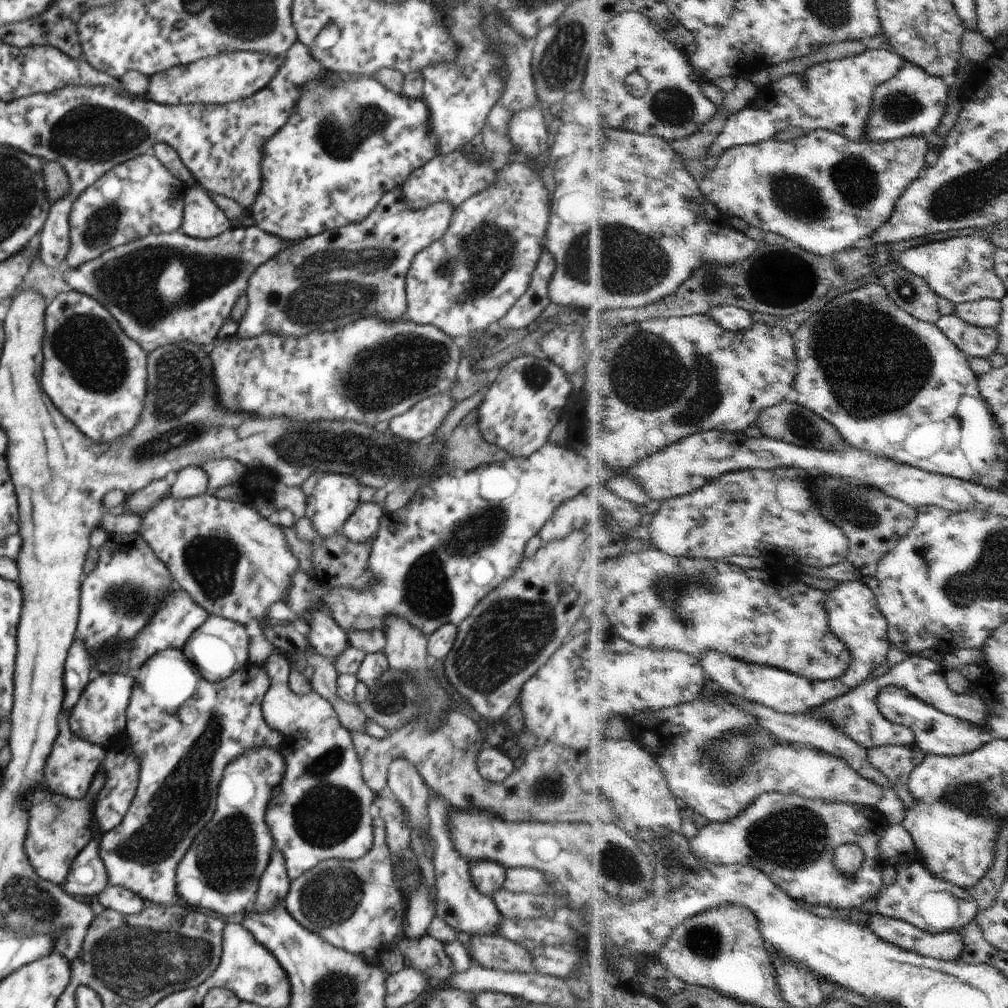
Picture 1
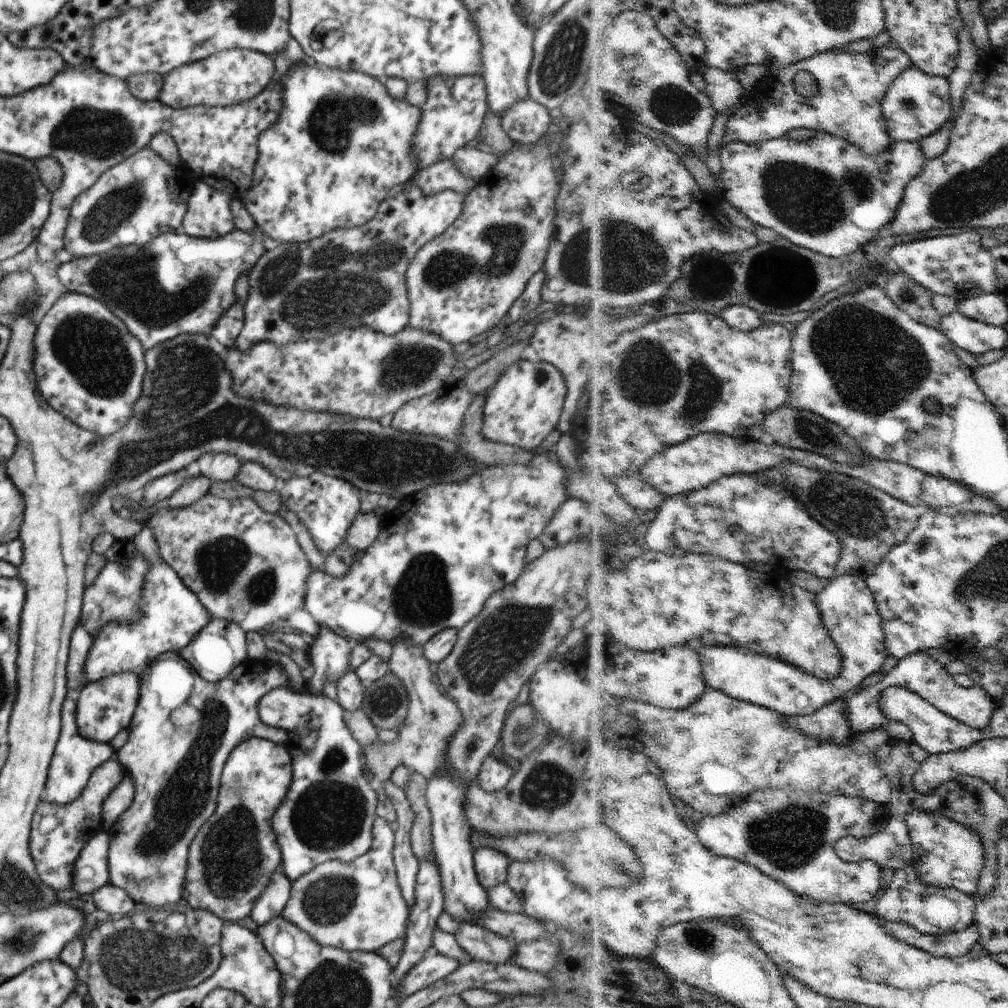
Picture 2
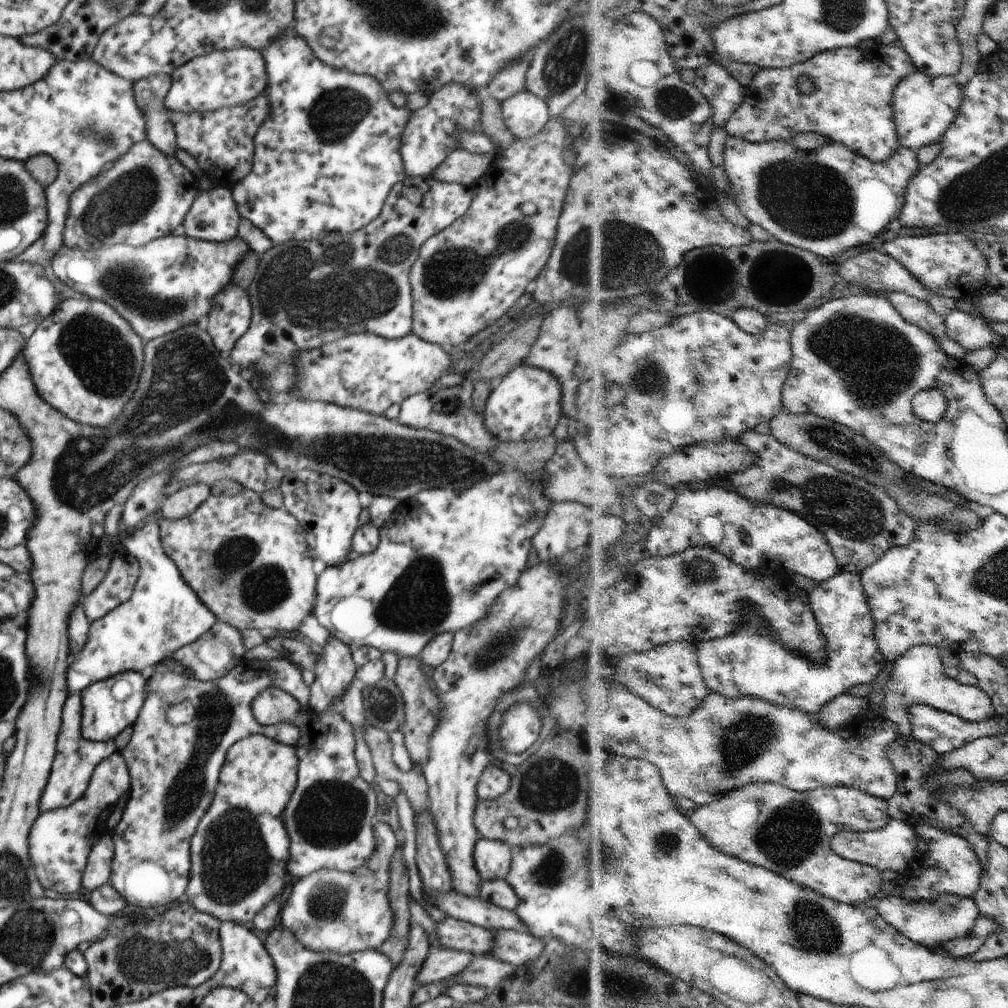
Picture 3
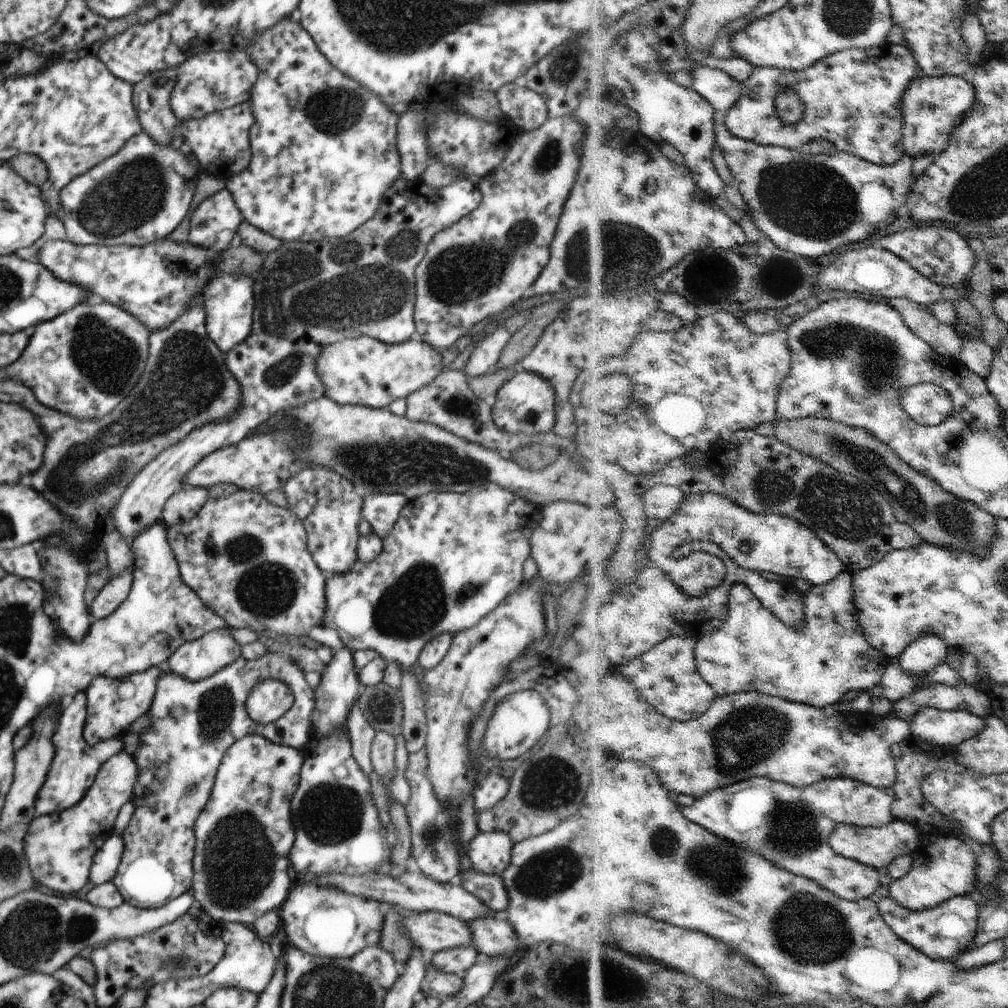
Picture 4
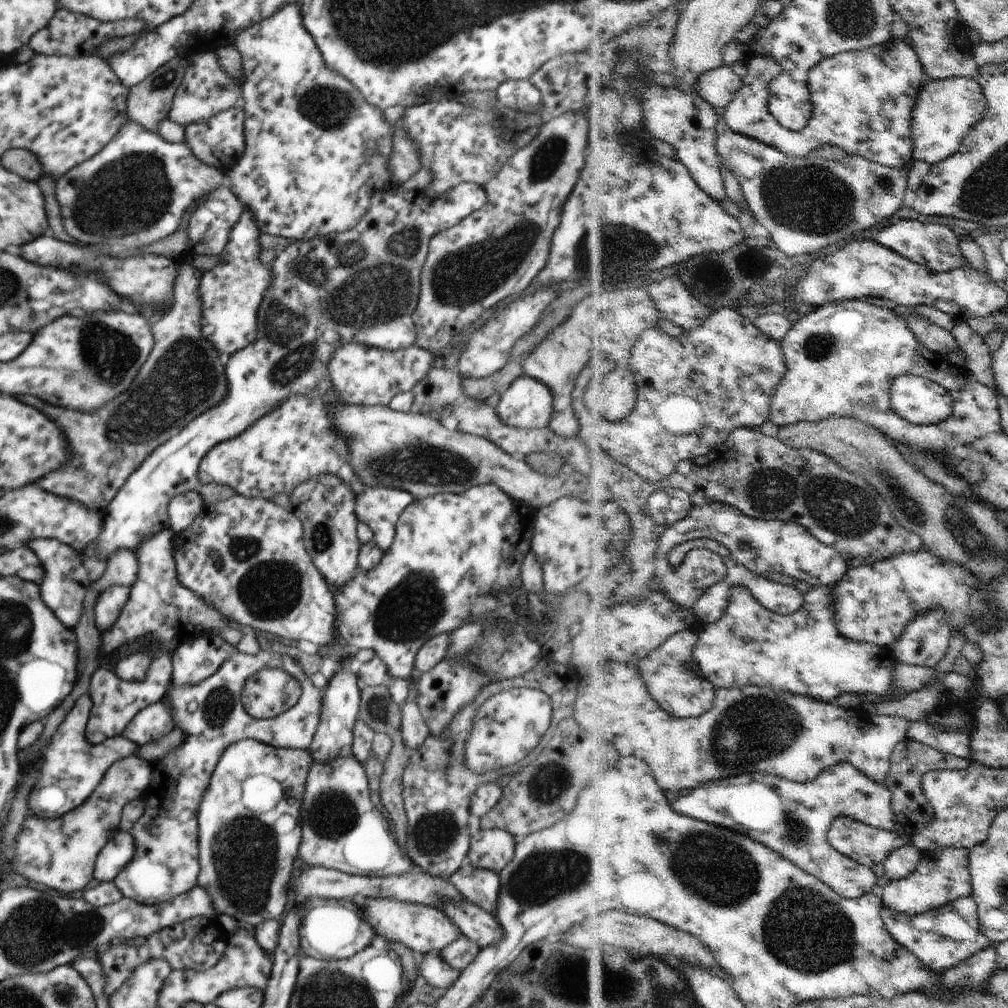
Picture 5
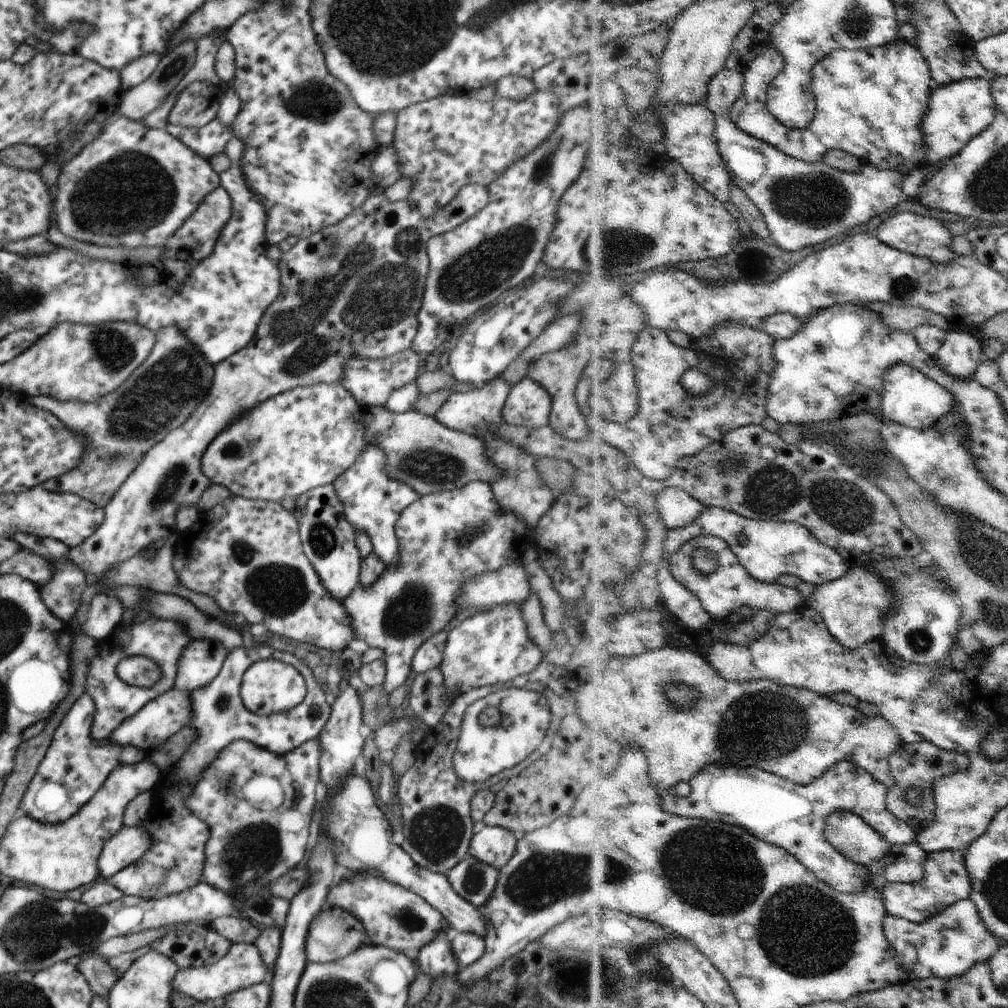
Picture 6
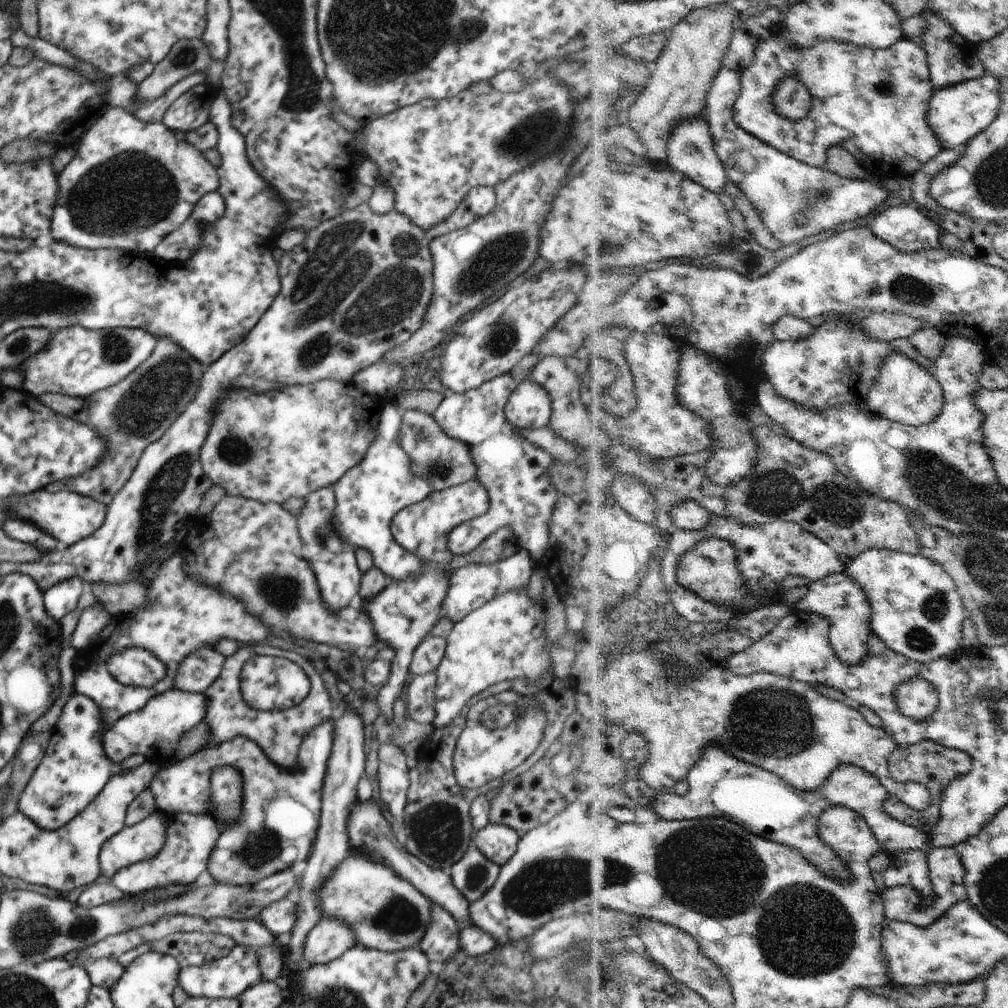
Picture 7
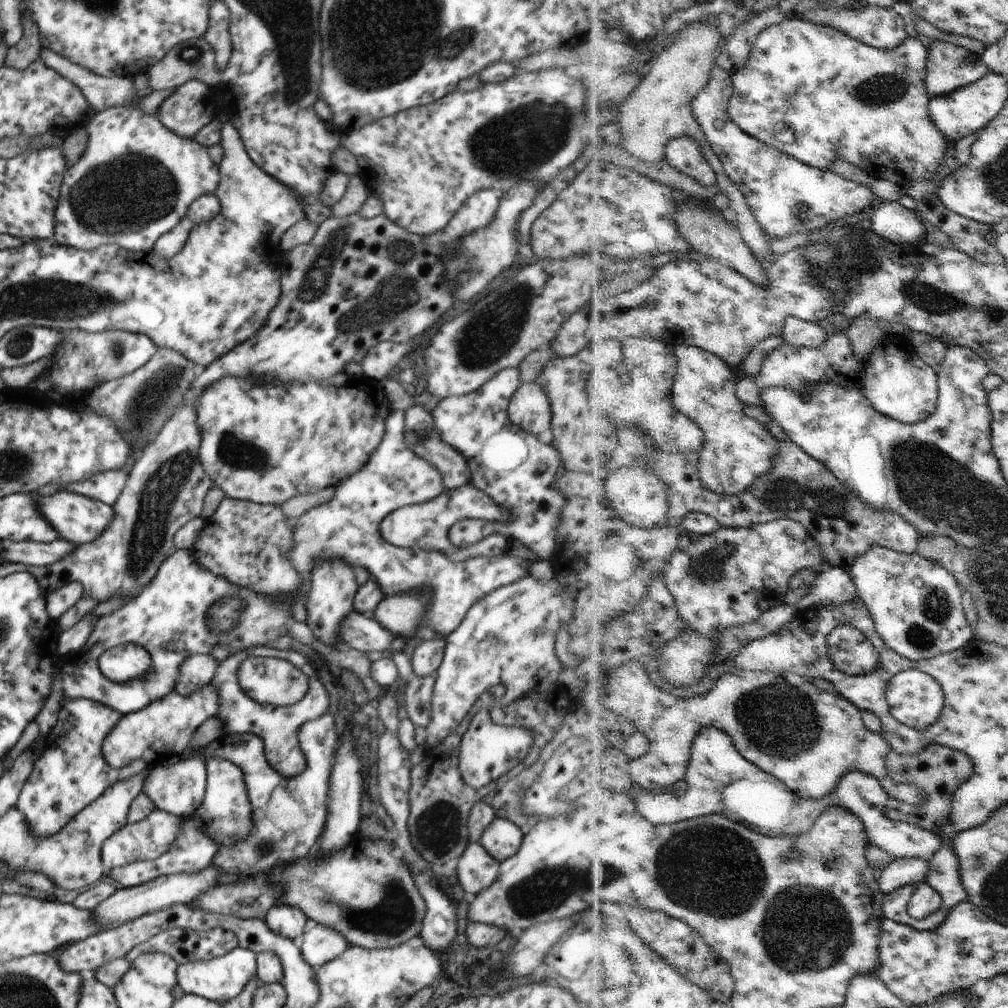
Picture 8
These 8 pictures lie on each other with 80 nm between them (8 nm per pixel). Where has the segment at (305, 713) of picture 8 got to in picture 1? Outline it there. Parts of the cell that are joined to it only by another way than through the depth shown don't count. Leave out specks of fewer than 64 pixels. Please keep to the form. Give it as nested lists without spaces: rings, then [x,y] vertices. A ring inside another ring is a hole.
[[[166,648],[156,652],[139,667],[137,677],[134,678],[133,688],[126,708],[126,724],[125,730],[123,731],[125,738],[127,738],[130,744],[130,749],[140,760],[138,783],[133,798],[127,807],[127,812],[123,815],[121,822],[117,826],[114,826],[113,830],[101,834],[99,838],[97,852],[105,867],[107,885],[128,888],[137,897],[141,897],[142,900],[150,900],[153,903],[155,902],[155,904],[172,905],[180,902],[175,888],[176,866],[192,843],[193,837],[209,822],[211,815],[214,813],[216,807],[216,790],[224,768],[232,760],[235,760],[248,750],[261,747],[274,748],[275,750],[279,749],[281,735],[276,730],[269,728],[269,725],[263,720],[260,711],[260,702],[262,701],[263,695],[271,680],[276,678],[275,675],[267,676],[265,670],[266,666],[259,667],[247,662],[239,668],[236,668],[228,677],[210,683],[202,678],[198,670],[186,659],[183,651],[176,648]],[[184,706],[193,706],[193,708],[196,708],[197,719],[194,723],[185,724],[177,719],[177,710]]]

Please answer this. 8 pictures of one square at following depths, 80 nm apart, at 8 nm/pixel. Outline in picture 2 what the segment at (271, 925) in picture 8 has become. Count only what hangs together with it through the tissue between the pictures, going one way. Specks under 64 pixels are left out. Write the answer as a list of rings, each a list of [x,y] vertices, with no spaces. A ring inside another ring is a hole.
[[[261,738],[243,740],[229,752],[218,781],[215,810],[201,824],[188,848],[182,900],[191,909],[211,912],[222,922],[235,922],[250,916],[255,899],[263,894],[269,876],[273,876],[273,872],[281,866],[281,852],[277,846],[277,836],[274,836],[271,828],[271,816],[277,806],[281,806],[281,800],[289,788],[291,759],[285,744],[273,744]]]

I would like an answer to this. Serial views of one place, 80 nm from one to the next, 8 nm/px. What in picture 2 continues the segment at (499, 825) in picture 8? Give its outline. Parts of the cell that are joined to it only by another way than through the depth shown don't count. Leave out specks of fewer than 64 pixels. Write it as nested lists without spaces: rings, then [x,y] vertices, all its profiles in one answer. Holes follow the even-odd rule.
[[[479,846],[474,849],[472,860],[477,882],[484,890],[505,883],[510,859],[503,852],[497,852],[489,846]]]

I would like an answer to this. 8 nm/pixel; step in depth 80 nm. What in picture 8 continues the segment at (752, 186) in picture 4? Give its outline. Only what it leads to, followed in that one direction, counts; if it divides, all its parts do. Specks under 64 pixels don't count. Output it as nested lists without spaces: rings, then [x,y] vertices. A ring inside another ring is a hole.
[[[717,65],[709,86],[696,96],[694,111],[711,148],[723,163],[725,174],[743,191],[753,214],[770,238],[815,232],[871,206],[876,194],[870,186],[805,164],[746,133],[728,111],[735,90],[733,73]]]

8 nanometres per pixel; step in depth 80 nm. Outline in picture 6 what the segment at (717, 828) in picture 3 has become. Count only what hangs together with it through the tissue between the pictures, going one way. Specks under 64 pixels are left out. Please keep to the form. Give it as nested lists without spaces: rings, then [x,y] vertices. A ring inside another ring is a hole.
[[[841,761],[831,767],[822,777],[811,784],[802,785],[785,777],[770,773],[757,767],[725,767],[724,765],[709,765],[698,773],[693,781],[691,794],[679,797],[669,794],[661,797],[661,808],[673,815],[692,819],[707,819],[721,821],[730,825],[746,828],[753,836],[762,841],[787,849],[797,857],[808,869],[811,869],[822,881],[825,881],[838,893],[848,895],[861,894],[871,883],[871,872],[862,864],[851,862],[825,840],[827,818],[837,811],[849,811],[858,814],[865,822],[876,828],[890,843],[904,845],[916,842],[915,829],[905,821],[897,818],[888,807],[888,786],[881,784],[865,768],[851,761]]]

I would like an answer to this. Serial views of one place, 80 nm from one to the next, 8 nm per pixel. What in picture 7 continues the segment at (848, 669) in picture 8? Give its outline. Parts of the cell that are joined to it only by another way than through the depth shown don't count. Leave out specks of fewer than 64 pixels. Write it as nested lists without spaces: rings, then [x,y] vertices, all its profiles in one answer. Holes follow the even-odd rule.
[[[846,572],[837,573],[811,583],[806,595],[799,600],[794,609],[810,611],[824,616],[831,625],[830,640],[838,657],[849,664],[859,664],[867,658],[867,647],[872,629],[872,600],[866,588],[853,576]]]

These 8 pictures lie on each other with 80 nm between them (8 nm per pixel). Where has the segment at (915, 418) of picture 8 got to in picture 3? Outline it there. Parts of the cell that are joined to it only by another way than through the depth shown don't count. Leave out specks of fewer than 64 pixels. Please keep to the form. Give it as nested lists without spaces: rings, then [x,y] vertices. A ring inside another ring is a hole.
[[[925,388],[913,398],[913,412],[931,424],[939,424],[949,410],[947,394],[939,388]]]

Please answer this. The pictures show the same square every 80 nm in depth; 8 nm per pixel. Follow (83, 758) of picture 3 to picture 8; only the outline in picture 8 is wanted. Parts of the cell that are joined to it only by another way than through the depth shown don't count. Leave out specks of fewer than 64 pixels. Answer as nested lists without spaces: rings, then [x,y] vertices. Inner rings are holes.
[[[64,698],[61,702],[57,722],[45,735],[40,757],[33,763],[16,800],[27,831],[34,839],[56,833],[75,813],[105,792],[110,784],[138,775],[145,768],[142,760],[111,768],[101,754],[102,740],[120,718],[118,712],[97,701]]]

